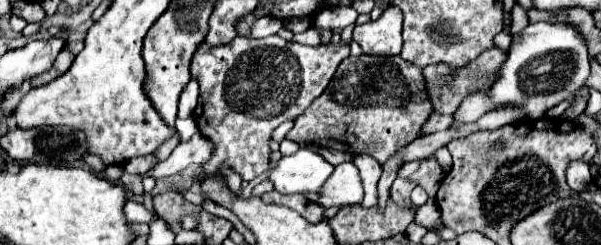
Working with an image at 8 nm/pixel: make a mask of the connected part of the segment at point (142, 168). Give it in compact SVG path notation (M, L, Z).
M146 155L146 157L136 157L136 159L130 159L126 165L124 165L124 171L130 173L130 175L140 175L140 177L146 177L150 167L156 165L158 159L156 155Z

